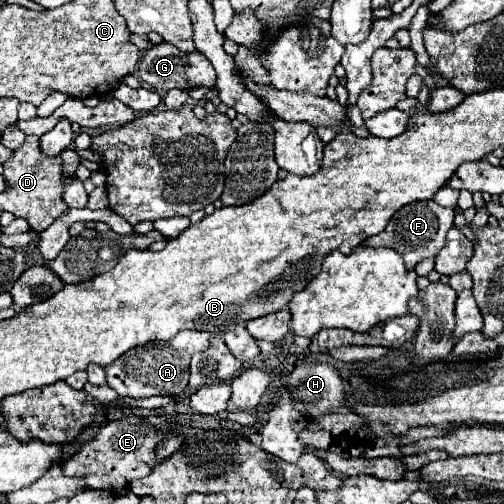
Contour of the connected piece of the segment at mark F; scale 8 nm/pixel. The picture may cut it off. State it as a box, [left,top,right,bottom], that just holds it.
[365,200,455,270]

